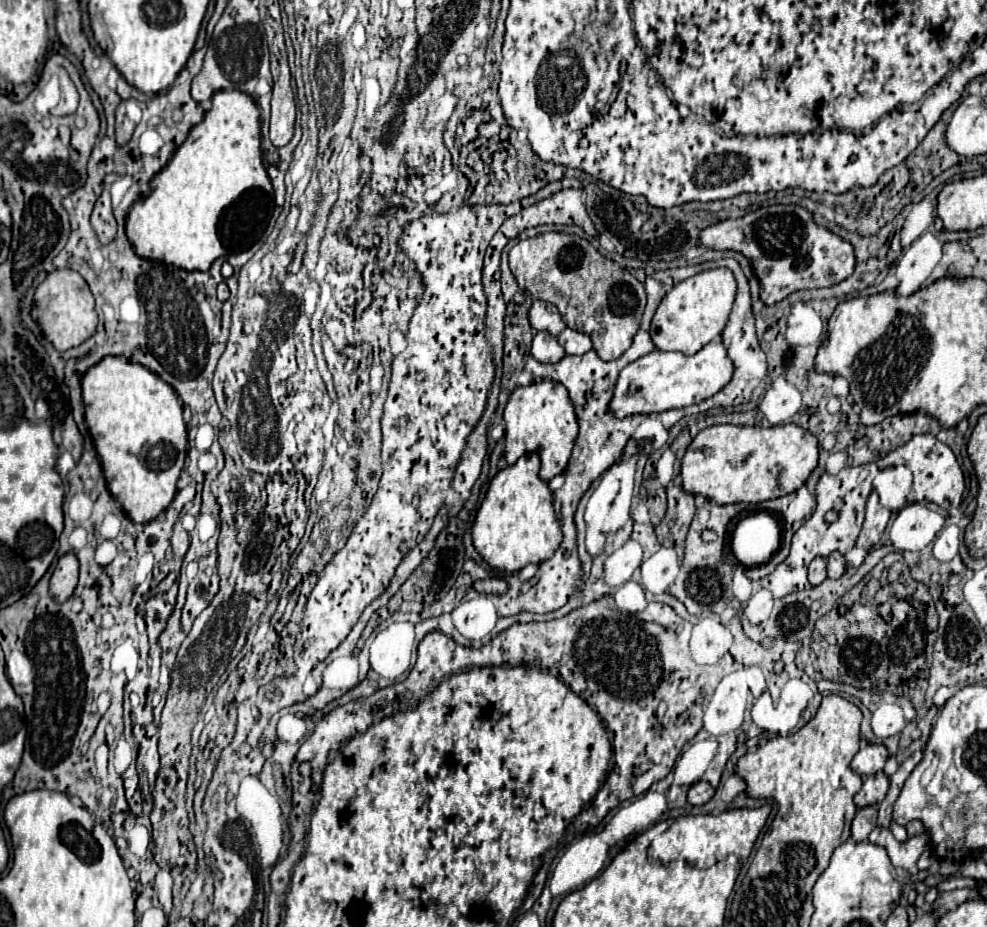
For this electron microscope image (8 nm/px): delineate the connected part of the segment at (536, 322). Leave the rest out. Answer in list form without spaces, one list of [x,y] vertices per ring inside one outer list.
[[[532,301],[530,311],[528,311],[528,319],[530,319],[532,329],[548,331],[550,335],[558,335],[560,331],[566,329],[566,323],[562,321],[562,315],[548,301]]]

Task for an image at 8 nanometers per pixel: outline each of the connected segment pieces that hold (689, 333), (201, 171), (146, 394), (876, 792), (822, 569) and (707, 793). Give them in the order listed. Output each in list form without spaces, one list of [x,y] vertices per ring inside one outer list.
[[[712,269],[702,271],[690,279],[674,285],[658,305],[652,323],[650,337],[660,351],[682,351],[684,355],[694,355],[712,339],[720,337],[732,303],[736,297],[736,279],[730,269]]]
[[[238,89],[218,91],[212,97],[212,107],[204,113],[204,119],[190,129],[186,141],[174,151],[166,167],[152,177],[150,193],[134,201],[130,207],[126,217],[126,237],[136,255],[144,259],[164,261],[186,271],[208,271],[218,257],[252,247],[264,233],[272,207],[274,191],[262,165],[256,101]]]
[[[104,357],[82,375],[82,401],[86,407],[86,423],[92,435],[106,487],[114,499],[120,501],[124,513],[134,523],[148,523],[162,513],[176,495],[176,481],[184,469],[188,431],[182,419],[182,403],[174,389],[146,367],[120,359]]]
[[[880,771],[876,775],[870,775],[866,777],[862,789],[856,793],[854,797],[854,803],[856,807],[868,807],[868,805],[878,805],[884,797],[886,797],[886,791],[890,787],[890,779]]]
[[[816,557],[808,567],[808,581],[810,585],[820,585],[826,579],[826,561],[822,557]]]
[[[698,781],[688,791],[688,803],[690,805],[704,805],[704,803],[708,803],[712,799],[712,795],[714,795],[712,785],[706,783],[706,781]]]

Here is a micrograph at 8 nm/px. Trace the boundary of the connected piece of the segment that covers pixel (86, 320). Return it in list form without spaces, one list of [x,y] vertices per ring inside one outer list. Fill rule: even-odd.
[[[56,269],[48,273],[48,277],[34,291],[32,319],[38,323],[44,337],[58,351],[78,347],[88,337],[92,337],[96,331],[98,317],[94,311],[94,297],[88,289],[88,283],[82,279],[82,275],[72,269]]]

